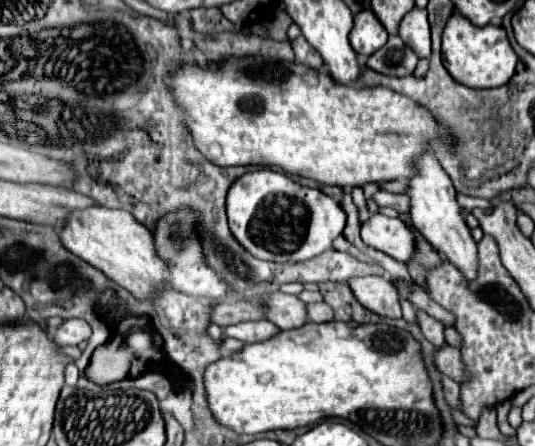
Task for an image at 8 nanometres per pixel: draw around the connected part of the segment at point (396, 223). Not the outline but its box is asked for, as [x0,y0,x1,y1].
[361,213,415,265]

